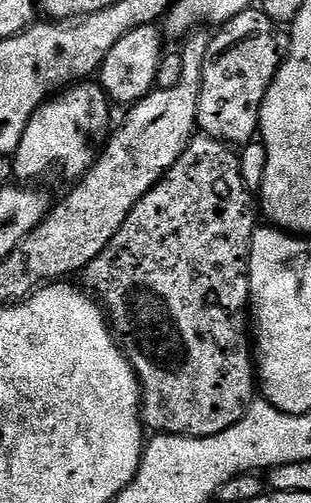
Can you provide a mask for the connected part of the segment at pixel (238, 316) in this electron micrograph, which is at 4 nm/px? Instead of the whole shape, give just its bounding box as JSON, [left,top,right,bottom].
[83,133,259,438]

